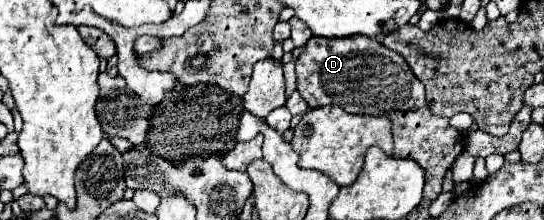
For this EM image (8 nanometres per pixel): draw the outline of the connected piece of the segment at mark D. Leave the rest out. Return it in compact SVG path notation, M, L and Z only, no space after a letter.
M312 36L306 44L306 50L296 60L296 76L298 76L298 92L308 102L310 108L336 104L352 114L370 114L384 116L392 122L392 140L394 140L394 158L412 158L426 172L424 198L434 200L442 190L444 174L450 170L452 162L464 152L464 134L448 124L448 118L434 116L424 100L424 84L414 76L406 60L394 50L384 48L380 42L364 36L352 38L320 38Z

